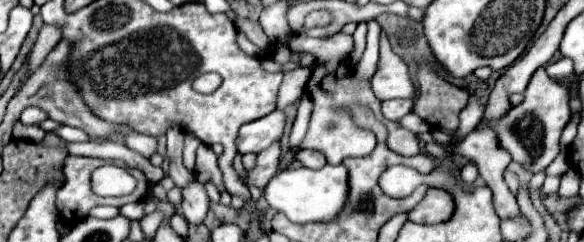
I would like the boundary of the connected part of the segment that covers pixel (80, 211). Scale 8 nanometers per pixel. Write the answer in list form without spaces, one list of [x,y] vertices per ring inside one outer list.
[[[67,156],[64,160],[64,171],[66,171],[66,182],[58,188],[58,194],[56,194],[56,210],[59,216],[59,222],[63,223],[65,221],[70,224],[76,224],[76,222],[80,222],[80,220],[84,220],[86,216],[88,216],[88,212],[90,212],[90,208],[94,208],[94,206],[100,206],[100,204],[108,204],[108,206],[116,206],[116,208],[120,208],[120,206],[124,206],[124,204],[128,204],[128,202],[136,202],[136,200],[142,200],[144,196],[146,196],[146,192],[148,192],[148,180],[146,180],[146,176],[140,172],[140,170],[130,170],[132,174],[134,174],[134,178],[136,178],[136,188],[134,188],[134,192],[132,194],[128,194],[128,196],[118,196],[118,198],[102,198],[102,196],[96,196],[92,190],[90,190],[90,174],[92,174],[92,170],[96,170],[98,166],[104,166],[104,164],[116,164],[116,166],[124,166],[124,168],[128,168],[124,162],[120,162],[120,160],[102,160],[102,158],[84,158],[84,156]]]

